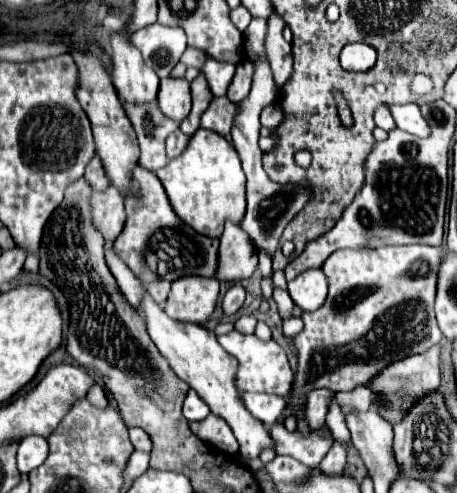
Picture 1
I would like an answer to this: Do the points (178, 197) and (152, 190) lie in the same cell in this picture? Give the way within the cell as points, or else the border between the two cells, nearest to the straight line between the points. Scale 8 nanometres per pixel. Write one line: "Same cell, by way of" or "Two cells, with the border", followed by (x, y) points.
Two cells, with the border (156, 172), (159, 181), (163, 184), (163, 189), (165, 189), (167, 199), (169, 199), (175, 215), (185, 225), (190, 225), (197, 232)

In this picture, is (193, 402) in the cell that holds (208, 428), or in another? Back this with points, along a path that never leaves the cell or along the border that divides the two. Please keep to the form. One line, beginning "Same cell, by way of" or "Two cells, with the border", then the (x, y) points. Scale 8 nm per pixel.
Two cells, with the border (190, 422), (203, 421), (203, 419), (206, 419), (211, 414)

